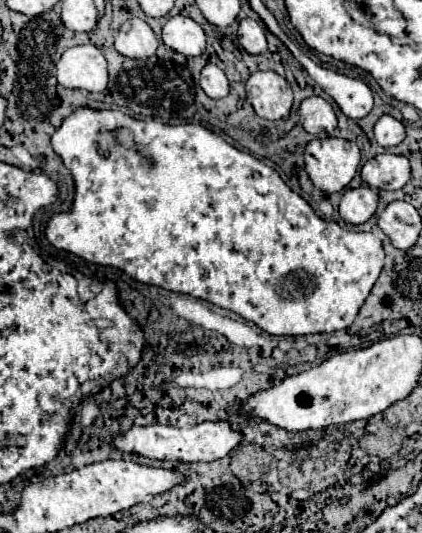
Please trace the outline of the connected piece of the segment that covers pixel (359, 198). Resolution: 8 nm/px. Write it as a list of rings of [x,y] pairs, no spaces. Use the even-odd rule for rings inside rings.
[[[370,187],[346,189],[340,201],[340,217],[350,225],[366,223],[378,207],[378,195]]]

